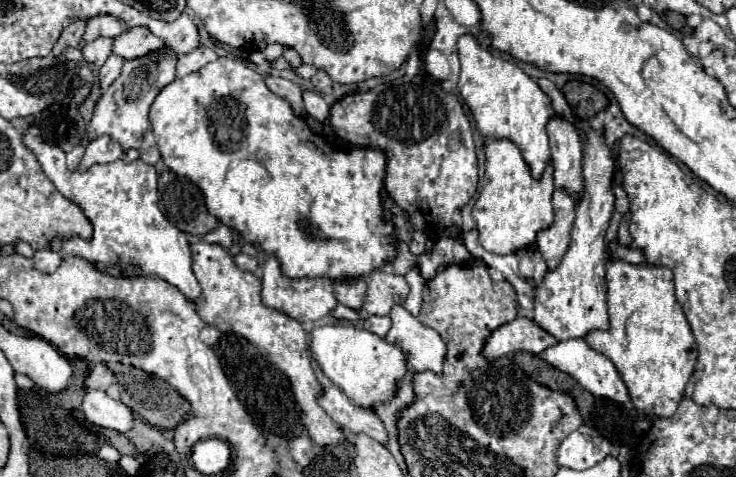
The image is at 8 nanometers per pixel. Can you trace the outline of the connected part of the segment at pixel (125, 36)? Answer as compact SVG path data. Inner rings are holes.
M133 27L113 39L113 53L123 59L137 59L145 57L147 53L157 53L165 47L165 43L155 37L147 27Z

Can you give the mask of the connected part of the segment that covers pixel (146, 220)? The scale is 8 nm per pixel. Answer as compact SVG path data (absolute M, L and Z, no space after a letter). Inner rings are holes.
M25 127L23 141L35 153L45 175L53 181L59 193L79 205L93 225L91 239L53 237L53 251L57 251L63 259L79 255L93 263L135 265L143 275L153 275L169 281L191 301L201 295L199 281L191 269L191 241L187 233L179 231L159 209L157 171L153 165L143 163L141 159L133 163L119 159L107 165L93 165L85 173L77 173L67 169L65 153L59 147L45 143L37 127Z

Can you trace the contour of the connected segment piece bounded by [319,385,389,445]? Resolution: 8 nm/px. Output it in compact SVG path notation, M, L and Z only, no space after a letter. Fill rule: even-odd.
M335 385L325 389L325 393L319 397L319 405L349 435L365 433L371 439L379 441L381 445L387 445L389 437L383 421L373 411L355 407Z

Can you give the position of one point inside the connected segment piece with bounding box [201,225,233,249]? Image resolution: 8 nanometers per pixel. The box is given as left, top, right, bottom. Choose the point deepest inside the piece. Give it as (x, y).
(222, 235)

